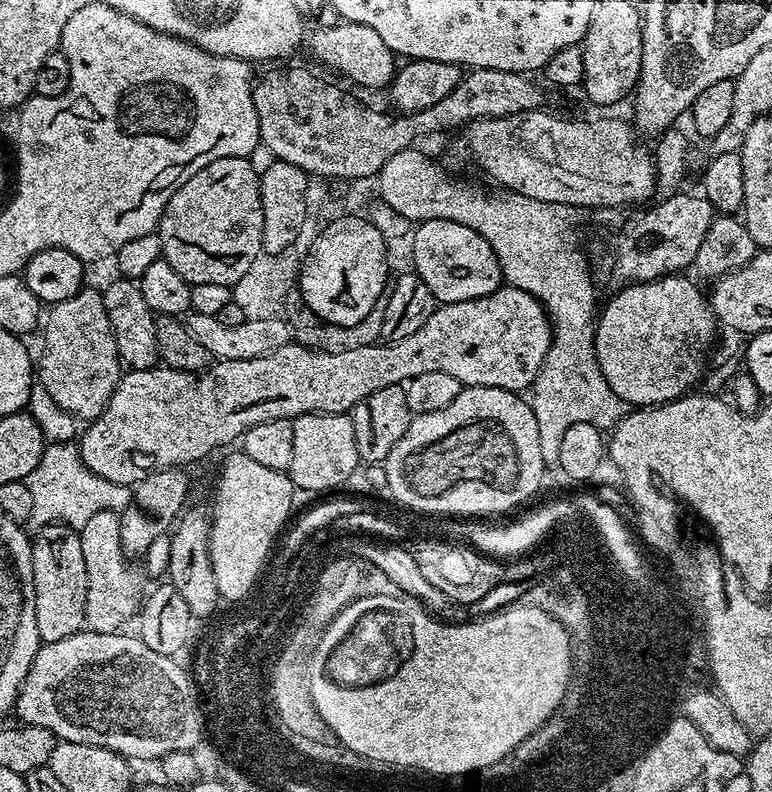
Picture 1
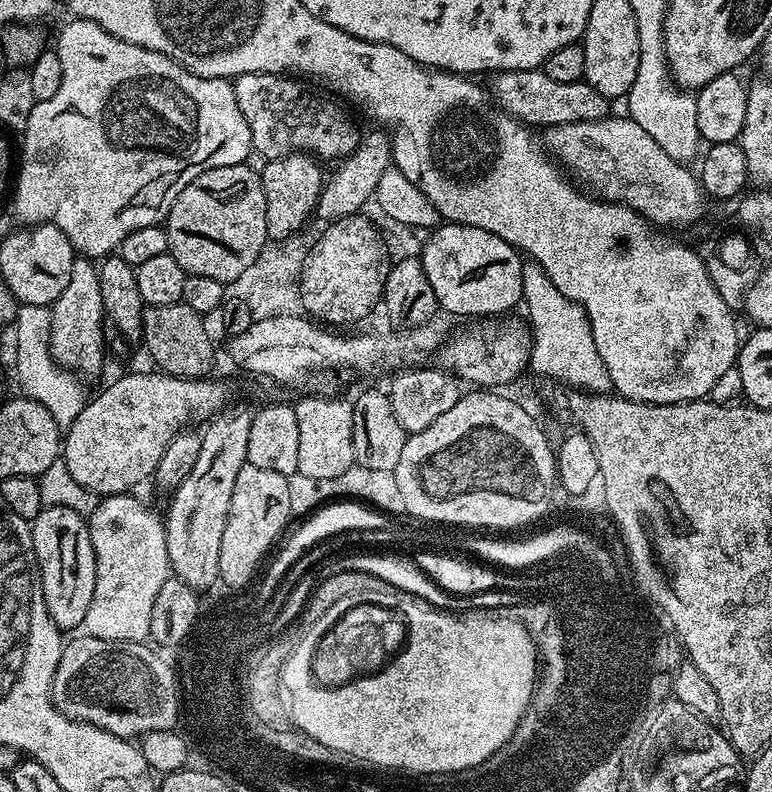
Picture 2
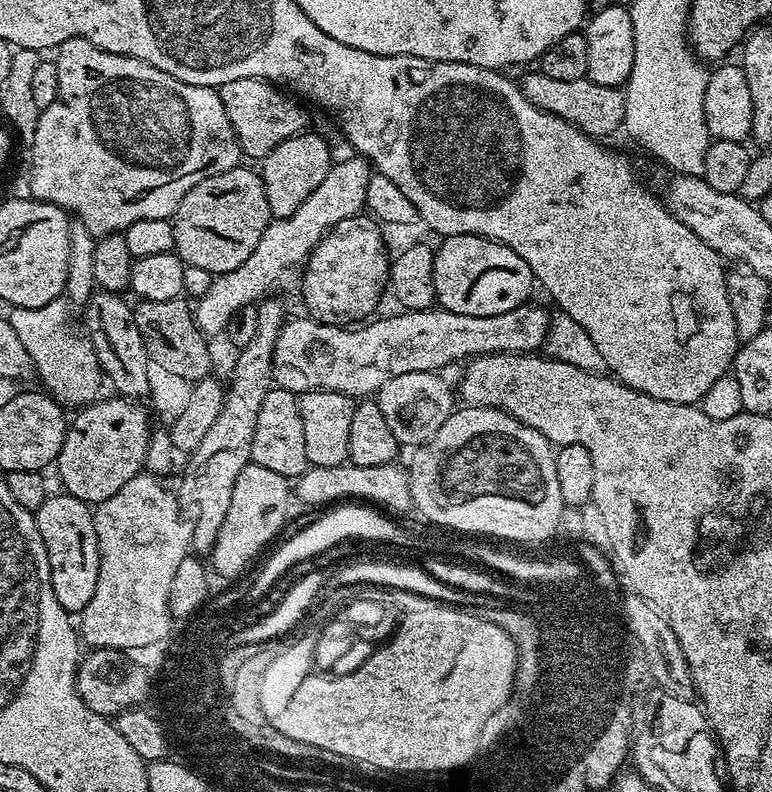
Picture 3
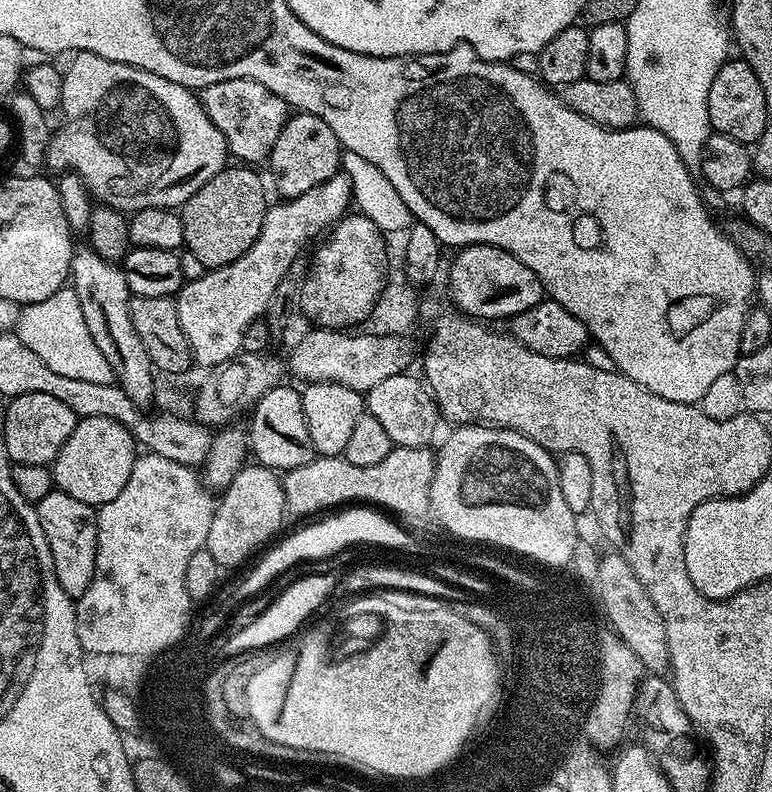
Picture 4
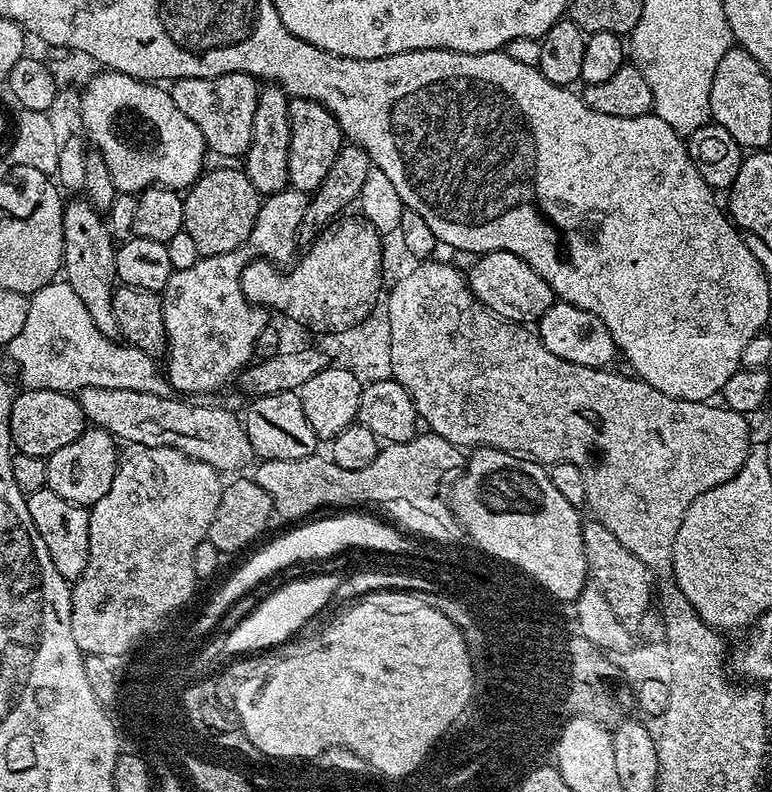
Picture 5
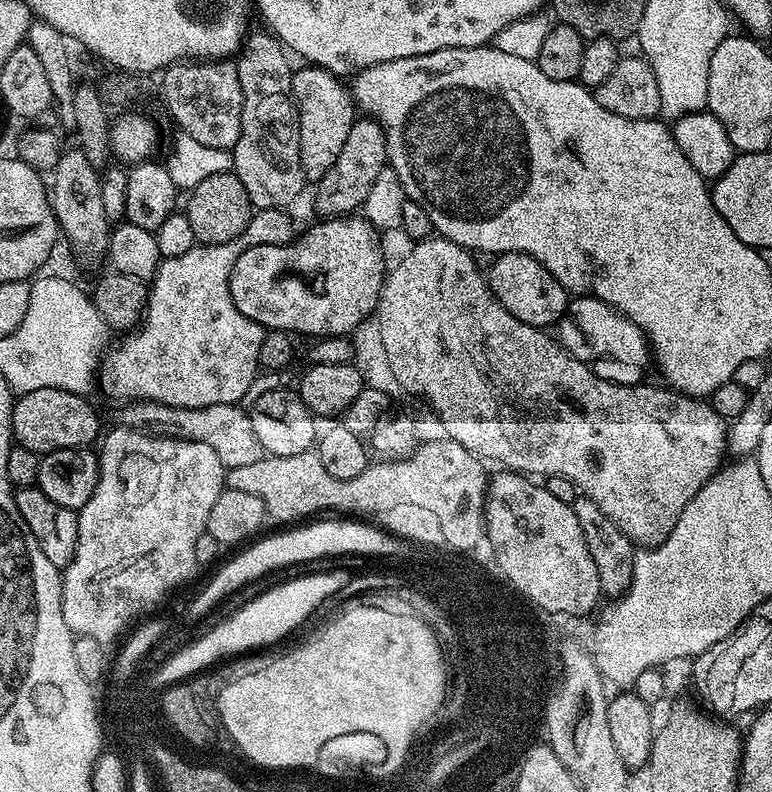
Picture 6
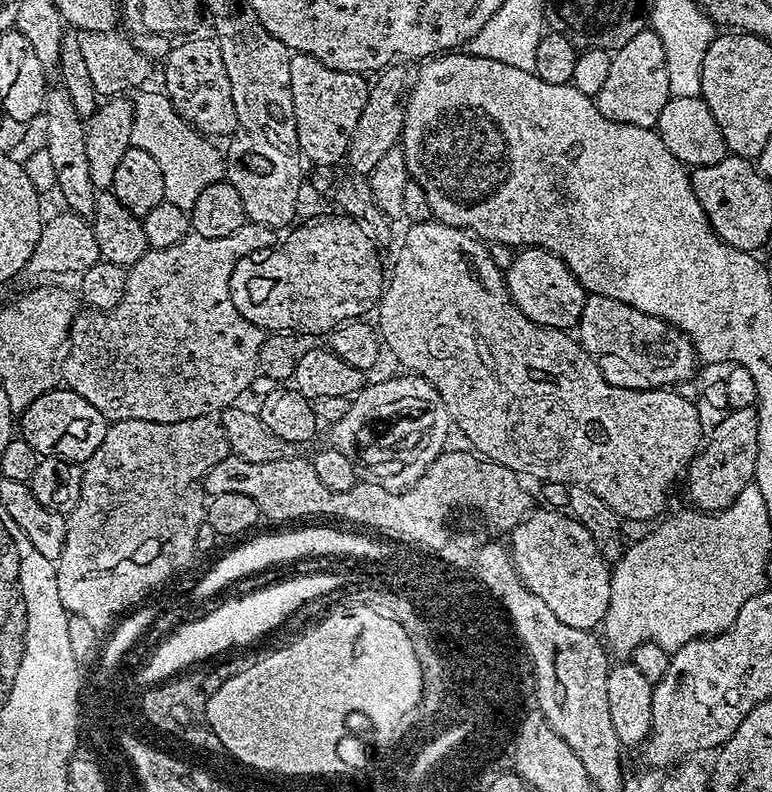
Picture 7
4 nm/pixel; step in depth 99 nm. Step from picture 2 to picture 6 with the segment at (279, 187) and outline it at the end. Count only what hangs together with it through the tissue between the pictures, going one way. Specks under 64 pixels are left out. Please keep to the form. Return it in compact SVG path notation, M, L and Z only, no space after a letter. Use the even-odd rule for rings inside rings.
M297 67L292 73L292 96L296 100L296 113L298 114L302 170L309 181L315 182L324 177L326 170L330 170L330 166L334 166L334 162L346 142L346 134L350 134L352 121L357 119L358 109L341 77L332 75L327 68L303 67Z

